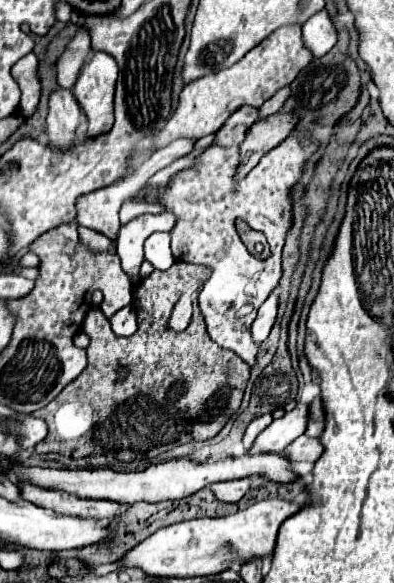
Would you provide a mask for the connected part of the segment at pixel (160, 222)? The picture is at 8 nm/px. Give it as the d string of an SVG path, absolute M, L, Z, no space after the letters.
M162 213L162 215L140 215L120 227L120 243L116 251L120 255L122 268L132 283L137 283L141 279L140 266L144 261L144 241L156 231L170 233L174 225L176 215Z

